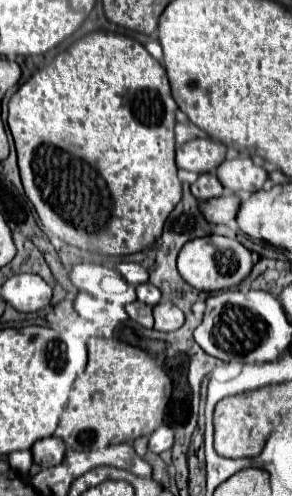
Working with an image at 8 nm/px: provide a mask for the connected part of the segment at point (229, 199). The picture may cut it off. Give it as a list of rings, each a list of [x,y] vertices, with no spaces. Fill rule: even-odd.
[[[224,194],[220,198],[212,198],[210,202],[202,204],[202,214],[212,224],[228,224],[236,218],[240,206],[240,198],[234,194]]]

